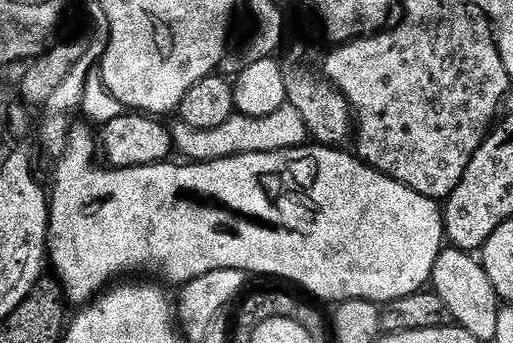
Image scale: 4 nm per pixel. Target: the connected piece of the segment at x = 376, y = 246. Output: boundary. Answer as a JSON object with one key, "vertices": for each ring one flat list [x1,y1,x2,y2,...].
{"vertices":[[70,126,65,141,65,152,62,153,61,160,53,171,53,191,51,187,49,201,47,259,51,264,51,271,53,267,52,274,59,280,61,288,65,291,66,300,70,304,88,304,102,294,118,277,128,276,125,275,128,271,158,271,166,279,164,280,166,284,184,285,203,273,215,273,215,269,253,267,257,275,274,275,277,279,290,279,291,282,306,287,314,295,312,296,314,300,330,299,330,304,336,305,344,303,346,299,366,299,383,305,387,301,395,301,395,297,407,297,407,293,422,290,432,280,433,266,443,250,445,224,438,200,428,199,415,193,415,189,379,173,374,167,358,159,356,154,349,152,348,155,347,152,341,151,345,149,338,149,333,145,306,145,263,153,243,153,206,163,166,161,142,167,108,167,100,162,97,164,93,160,95,157,98,158,99,143,95,138,95,131,91,128]]}

